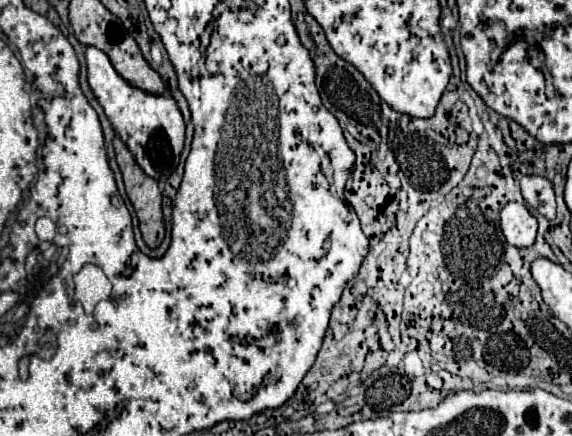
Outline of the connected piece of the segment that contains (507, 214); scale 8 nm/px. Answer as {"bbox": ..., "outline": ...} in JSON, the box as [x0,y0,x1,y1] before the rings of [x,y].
{"bbox":[500,203,536,247],"outline":[[[506,203],[500,211],[500,227],[506,241],[514,247],[530,247],[536,239],[536,217],[520,203]]]}

